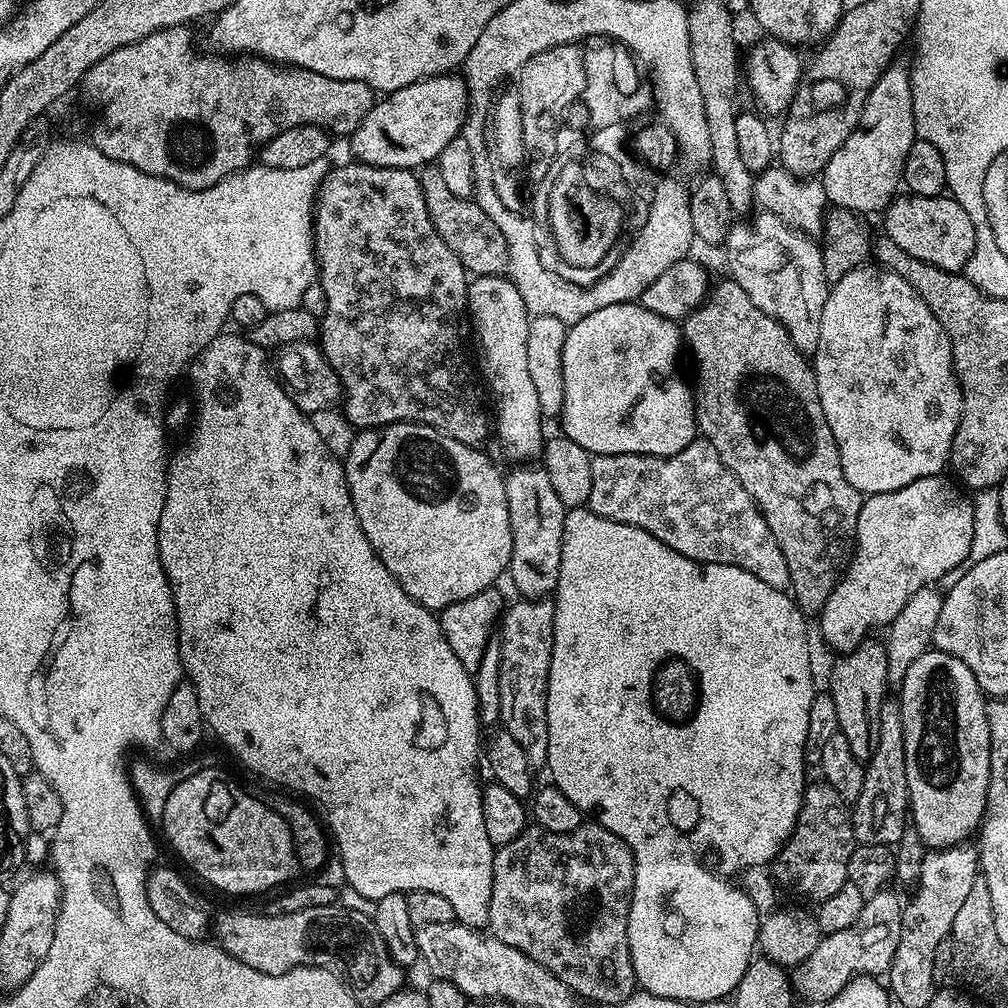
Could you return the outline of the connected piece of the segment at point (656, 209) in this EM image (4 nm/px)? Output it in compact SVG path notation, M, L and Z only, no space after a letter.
M660 188L660 196L651 196L651 203L648 204L646 215L643 217L641 233L635 239L633 246L624 260L628 260L628 276L626 274L612 274L614 278L614 290L612 290L612 300L616 304L631 304L639 301L640 295L660 274L665 273L674 262L687 257L694 245L692 235L692 223L690 222L690 208L688 197L690 192L680 192L680 188Z

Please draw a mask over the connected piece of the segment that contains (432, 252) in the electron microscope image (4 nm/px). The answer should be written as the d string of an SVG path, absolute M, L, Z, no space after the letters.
M359 162L340 164L333 167L320 184L316 194L316 203L312 214L312 243L316 254L318 283L326 292L326 310L319 319L318 347L326 362L338 374L342 389L342 415L348 419L353 429L386 428L389 424L425 424L446 438L454 438L454 442L462 442L471 448L483 449L490 436L490 416L484 413L484 404L480 401L480 392L472 381L474 368L468 365L468 356L460 345L460 323L465 323L468 306L469 273L464 271L462 262L438 238L438 230L434 230L434 222L430 222L430 214L426 210L426 198L422 198L422 186L419 175L410 168L383 168Z

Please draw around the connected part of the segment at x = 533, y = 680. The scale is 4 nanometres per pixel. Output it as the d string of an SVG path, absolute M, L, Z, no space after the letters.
M516 598L509 603L502 613L498 625L500 645L500 690L502 706L500 707L500 724L503 731L514 734L518 746L526 750L526 758L534 766L548 763L548 723L546 722L546 694L548 693L548 675L552 657L552 635L554 634L554 614L556 605L548 598Z

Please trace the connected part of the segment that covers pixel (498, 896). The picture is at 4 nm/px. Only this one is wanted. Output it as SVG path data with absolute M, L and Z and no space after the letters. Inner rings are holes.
M581 822L578 830L566 834L528 826L514 842L499 845L495 853L487 922L491 935L550 970L577 997L612 1006L630 998L638 988L628 945L628 911L636 863L626 842L595 822Z

